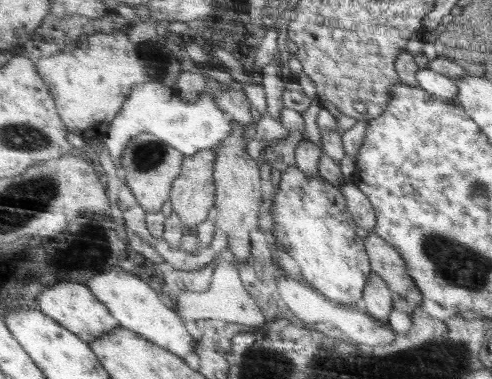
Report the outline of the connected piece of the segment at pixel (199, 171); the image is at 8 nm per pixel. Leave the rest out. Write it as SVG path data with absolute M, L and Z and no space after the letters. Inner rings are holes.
M213 148L202 149L183 159L181 174L173 183L170 201L174 213L179 217L184 227L195 228L213 215L213 208L216 204L215 163L216 155Z

